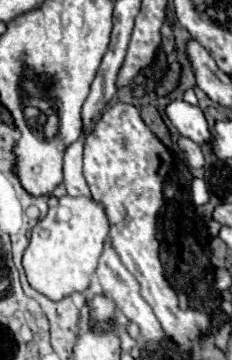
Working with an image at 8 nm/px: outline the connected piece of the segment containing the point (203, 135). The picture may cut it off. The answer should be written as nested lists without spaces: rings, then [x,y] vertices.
[[[170,101],[166,105],[166,115],[172,121],[172,125],[180,131],[180,135],[190,137],[194,143],[204,145],[210,139],[208,123],[204,119],[204,113],[198,105],[190,105],[186,101]]]

